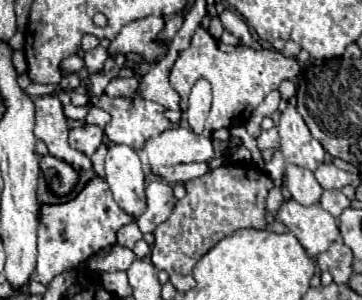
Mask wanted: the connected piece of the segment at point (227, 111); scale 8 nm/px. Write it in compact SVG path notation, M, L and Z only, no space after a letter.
M202 26L196 28L190 46L182 50L170 70L170 86L180 96L180 110L184 112L188 108L188 94L190 88L198 78L206 78L212 84L214 100L212 110L206 120L206 130L218 130L218 128L232 128L242 126L248 122L254 108L272 92L276 90L284 80L296 80L300 74L300 66L294 58L286 58L278 50L252 50L248 46L238 45L233 53L222 52L218 48L216 38Z

